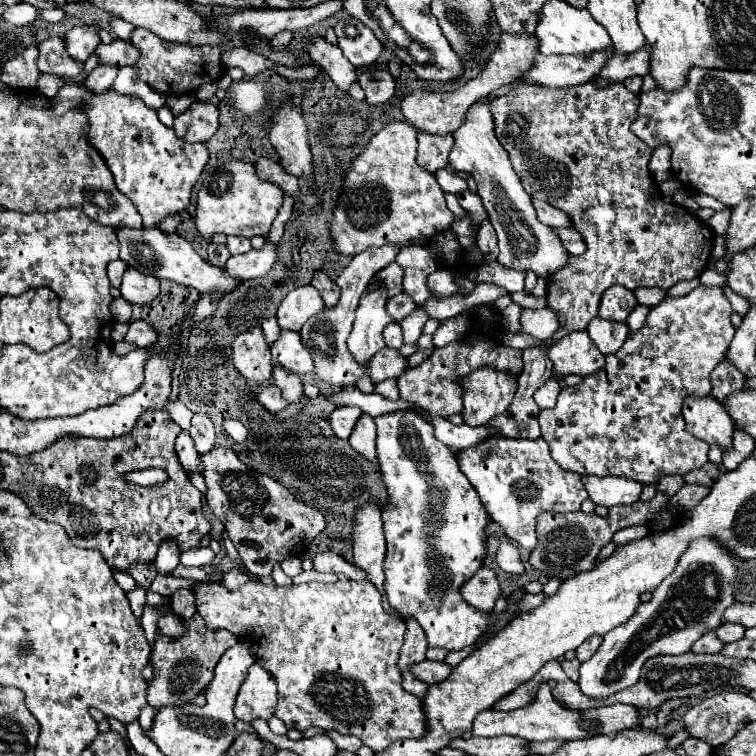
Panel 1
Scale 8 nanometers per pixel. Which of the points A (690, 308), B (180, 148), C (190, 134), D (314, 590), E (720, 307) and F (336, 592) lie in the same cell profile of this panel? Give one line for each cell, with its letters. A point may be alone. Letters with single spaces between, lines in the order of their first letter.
A E
B
C
D F

